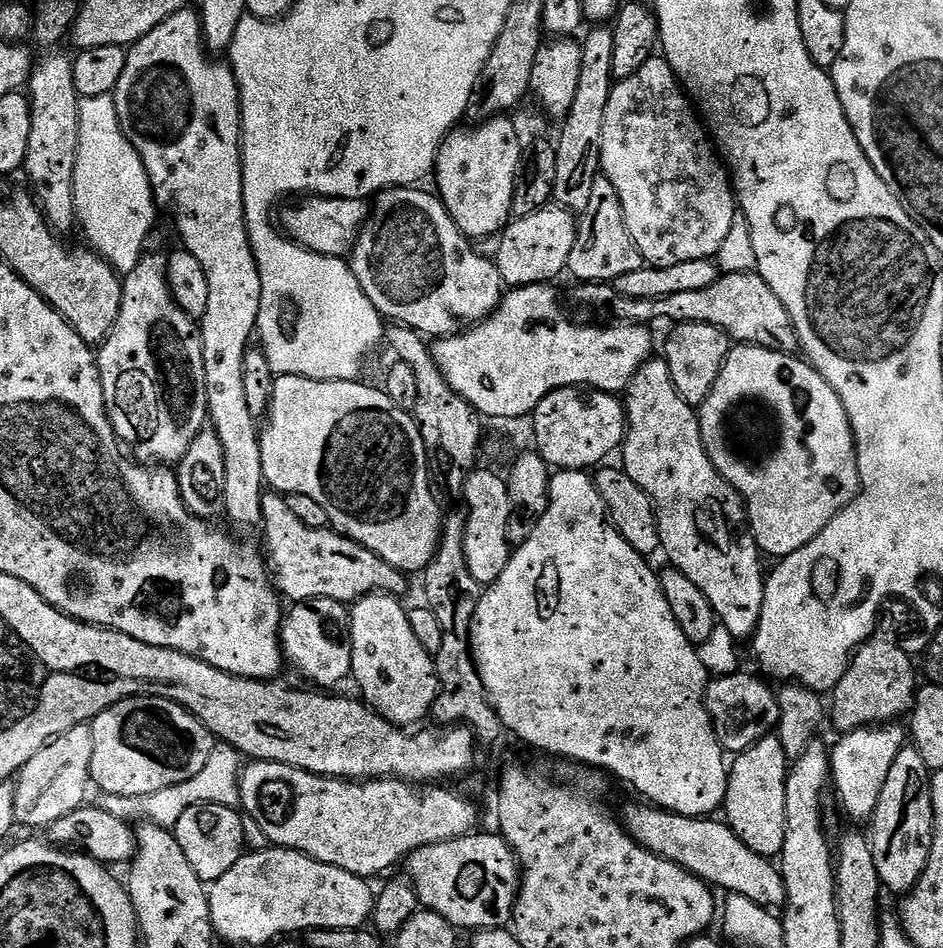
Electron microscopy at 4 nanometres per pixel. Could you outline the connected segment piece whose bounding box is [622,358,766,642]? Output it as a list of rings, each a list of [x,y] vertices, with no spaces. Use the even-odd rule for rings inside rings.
[[[650,358],[643,367],[637,370],[635,378],[633,378],[632,383],[626,389],[623,402],[624,411],[628,414],[628,431],[622,445],[622,453],[624,452],[622,471],[631,480],[638,482],[640,489],[652,500],[652,509],[656,511],[656,525],[658,526],[658,534],[660,535],[660,546],[663,555],[668,555],[667,563],[671,567],[677,568],[682,574],[686,574],[686,578],[690,578],[690,582],[694,582],[694,586],[698,586],[698,590],[702,590],[702,594],[706,594],[706,602],[710,602],[710,606],[715,610],[717,621],[719,621],[723,628],[730,630],[733,640],[743,642],[745,639],[744,641],[747,641],[749,638],[755,636],[756,627],[760,622],[762,602],[764,601],[766,568],[760,565],[762,553],[760,547],[756,545],[756,539],[752,533],[752,525],[748,522],[748,509],[744,507],[744,499],[732,489],[731,484],[724,481],[722,474],[718,474],[718,470],[710,462],[708,451],[702,438],[700,418],[697,409],[693,405],[686,403],[682,398],[682,394],[678,394],[678,390],[674,386],[674,378],[670,378],[667,360],[663,358]]]

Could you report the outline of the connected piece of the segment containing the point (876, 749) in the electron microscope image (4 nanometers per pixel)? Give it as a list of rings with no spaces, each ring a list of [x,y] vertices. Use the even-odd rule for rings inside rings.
[[[889,722],[883,726],[860,728],[857,732],[845,732],[839,737],[836,745],[831,745],[830,759],[832,761],[831,787],[834,796],[840,799],[844,812],[853,820],[853,825],[871,821],[875,807],[882,795],[882,788],[889,777],[890,766],[894,758],[906,747],[910,740],[910,732],[903,723]]]

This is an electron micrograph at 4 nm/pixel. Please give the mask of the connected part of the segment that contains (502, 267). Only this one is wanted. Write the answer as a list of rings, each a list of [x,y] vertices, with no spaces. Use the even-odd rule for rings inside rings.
[[[549,206],[540,208],[526,218],[515,218],[499,233],[500,245],[496,248],[494,263],[500,277],[509,289],[525,288],[531,284],[546,284],[555,281],[555,276],[564,276],[568,267],[570,250],[574,250],[578,220],[566,208]]]

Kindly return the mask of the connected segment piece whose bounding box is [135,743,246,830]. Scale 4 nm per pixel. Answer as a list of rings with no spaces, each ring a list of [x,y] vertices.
[[[217,743],[216,748],[210,754],[206,766],[202,766],[199,774],[194,774],[186,782],[178,782],[178,786],[170,786],[166,790],[158,790],[149,796],[141,796],[135,801],[136,808],[144,815],[145,821],[157,824],[169,830],[175,829],[176,823],[186,810],[190,810],[199,804],[217,804],[227,808],[239,809],[240,802],[240,776],[246,767],[245,757],[240,755],[237,748],[231,748],[228,744]]]

